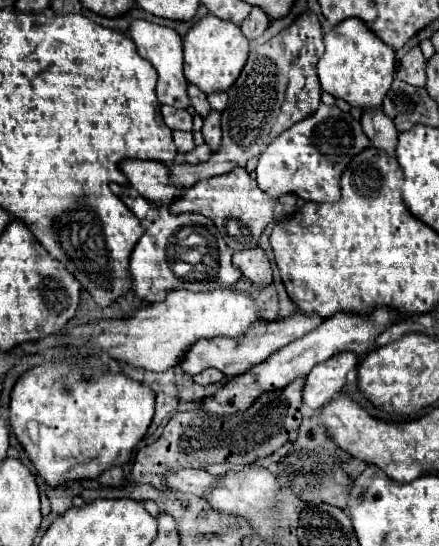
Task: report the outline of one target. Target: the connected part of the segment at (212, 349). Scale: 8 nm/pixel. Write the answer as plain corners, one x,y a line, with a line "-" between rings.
294,314
288,316
280,322
266,322
266,324
256,324
252,326
252,330
242,336
240,340
232,340
232,338
212,338
212,340
198,340
196,344
192,344
186,354
180,358
178,366
190,374
196,376
206,368
218,368
220,372
224,372
226,376
240,376
244,372
248,372
252,366
264,362
272,352
280,350
282,346
294,342
296,338
302,338
304,334
308,334
310,330
316,330
320,324
324,322
322,316
318,314

